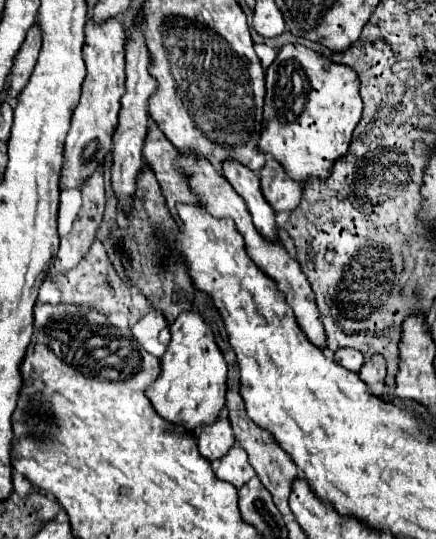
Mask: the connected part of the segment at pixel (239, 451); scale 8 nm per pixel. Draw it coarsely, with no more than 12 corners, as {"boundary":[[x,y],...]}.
{"boundary":[[234,444],[212,470],[240,488],[254,476],[244,448]]}

